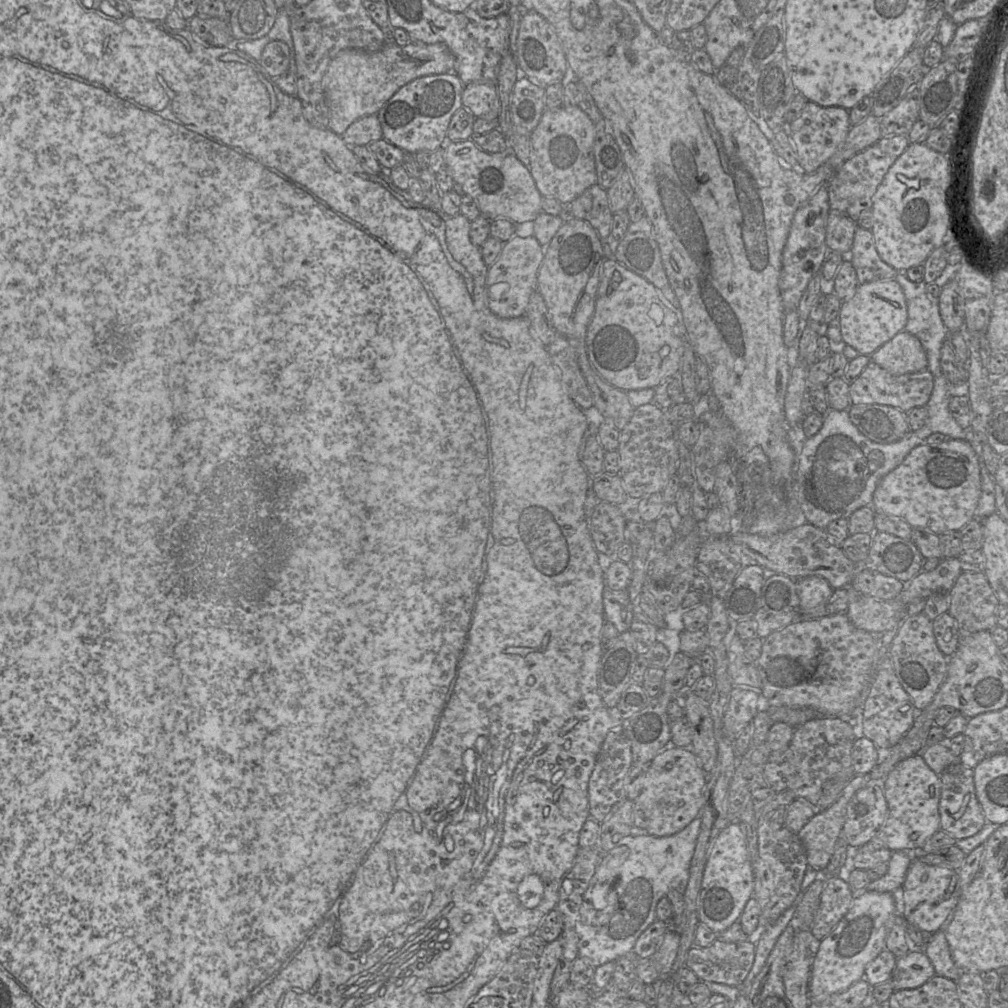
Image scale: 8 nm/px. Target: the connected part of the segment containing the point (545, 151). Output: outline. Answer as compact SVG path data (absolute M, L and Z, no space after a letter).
M579 106L547 110L530 134L530 173L543 197L551 197L566 205L596 184L593 143L594 123Z

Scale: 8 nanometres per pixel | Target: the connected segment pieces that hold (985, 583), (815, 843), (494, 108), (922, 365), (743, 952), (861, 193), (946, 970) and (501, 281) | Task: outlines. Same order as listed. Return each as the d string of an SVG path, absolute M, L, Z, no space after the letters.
M962 571L949 591L947 611L957 621L959 640L978 631L991 631L997 625L996 608L998 604L999 600L984 572Z
M869 774L855 775L843 789L838 799L827 809L817 811L816 814L806 823L798 833L806 851L806 858L809 868L816 871L825 869L832 858L836 842L843 829L848 803L854 793L867 785L870 780Z
M496 83L465 84L462 91L462 106L467 108L475 118L497 119L500 113L500 103Z
M904 330L875 351L870 359L892 375L921 372L928 366L921 341Z
M717 938L708 947L691 947L685 966L702 982L740 987L752 968L755 948L748 940L724 942Z
M907 135L881 137L874 145L845 161L827 183L830 209L847 215L857 222L863 211L872 208L873 196L879 185L909 144Z
M943 929L928 936L924 952L930 959L936 975L951 979L957 983L960 978L960 970L952 958Z
M514 235L510 240L504 242L498 259L489 267L487 275L488 304L496 316L502 319L525 316L530 297L534 291L538 290L538 271L544 258L544 249L534 235L525 238Z

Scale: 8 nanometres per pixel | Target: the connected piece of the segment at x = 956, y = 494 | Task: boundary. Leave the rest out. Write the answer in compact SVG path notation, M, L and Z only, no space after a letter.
M946 439L938 445L922 444L912 449L903 462L879 482L871 507L875 512L903 519L913 529L924 529L942 535L960 531L975 517L980 495L980 466L973 447L965 440Z

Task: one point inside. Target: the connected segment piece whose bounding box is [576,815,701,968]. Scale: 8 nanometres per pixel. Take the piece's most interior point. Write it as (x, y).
(620, 902)

